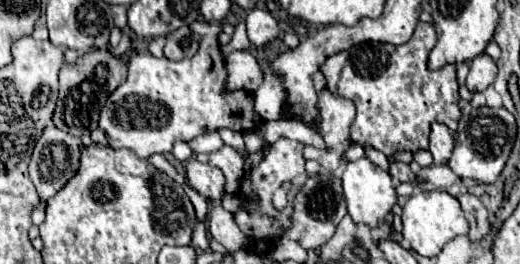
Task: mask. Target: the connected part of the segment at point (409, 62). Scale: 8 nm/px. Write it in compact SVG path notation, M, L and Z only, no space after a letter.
M418 22L414 36L402 46L364 42L334 54L324 62L322 72L326 76L326 88L334 96L348 98L356 104L358 114L350 128L354 144L372 146L390 156L396 150L426 150L432 122L444 122L452 132L456 132L460 120L456 66L448 64L430 72L426 64L428 52L434 44L434 26Z

